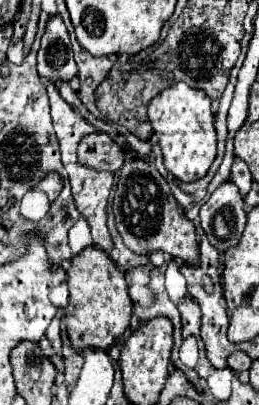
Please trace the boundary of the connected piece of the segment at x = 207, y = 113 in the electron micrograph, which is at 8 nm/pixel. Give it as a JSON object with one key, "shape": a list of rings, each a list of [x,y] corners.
{"shape":[[[185,82],[165,88],[149,104],[149,122],[163,150],[163,164],[177,180],[193,182],[207,174],[217,154],[217,136],[213,128],[211,100],[203,90],[195,90]]]}

